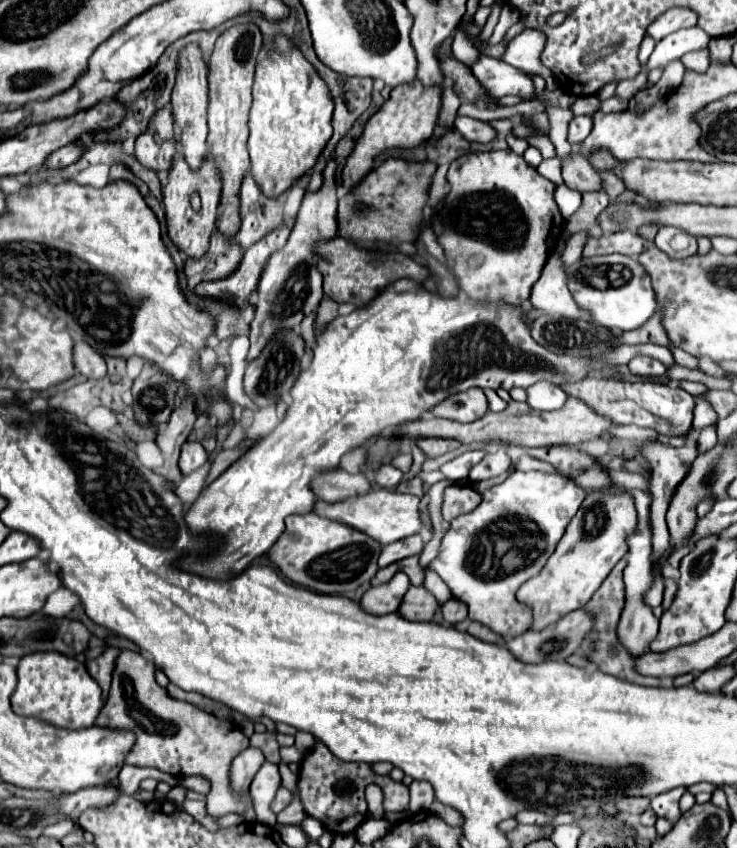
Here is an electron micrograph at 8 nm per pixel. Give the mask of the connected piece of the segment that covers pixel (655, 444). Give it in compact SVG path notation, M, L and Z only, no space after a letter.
M649 440L645 442L641 448L643 458L649 462L653 476L651 476L651 494L653 494L653 502L651 502L651 516L649 516L649 524L651 524L651 534L653 534L653 560L661 558L661 554L665 554L665 550L669 550L669 530L665 524L665 512L669 508L671 496L673 496L673 488L679 486L679 482L687 476L693 460L697 458L697 444L695 442L687 442L683 446L671 446L665 444L661 440Z

